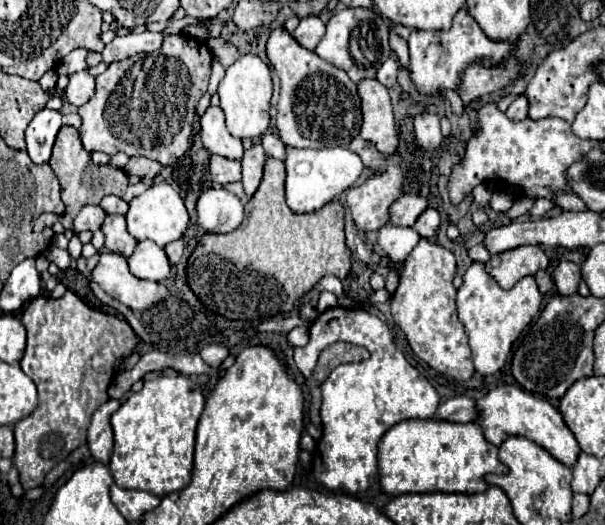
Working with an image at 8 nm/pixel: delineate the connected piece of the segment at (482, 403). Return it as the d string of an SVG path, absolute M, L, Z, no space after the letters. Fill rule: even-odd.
M505 385L505 387L497 387L497 389L489 391L483 399L477 401L477 405L479 405L479 413L481 413L481 419L477 419L477 421L483 427L485 439L491 441L493 445L499 445L499 431L501 431L507 437L517 435L517 437L525 437L525 439L537 443L539 447L543 447L549 455L553 455L557 461L561 461L567 467L573 467L577 463L581 447L575 441L575 435L563 423L559 409L553 407L547 399L535 397L527 391L523 391L521 387Z

